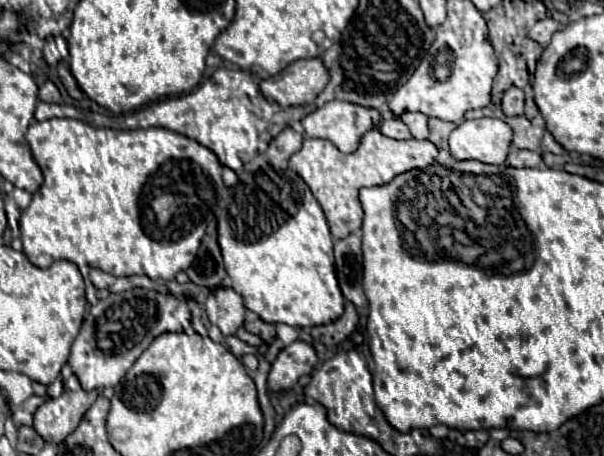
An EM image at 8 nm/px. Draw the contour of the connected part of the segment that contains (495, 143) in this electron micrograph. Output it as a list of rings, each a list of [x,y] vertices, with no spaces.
[[[482,117],[460,123],[450,133],[454,159],[476,159],[490,165],[504,165],[512,141],[512,129],[500,119]]]

